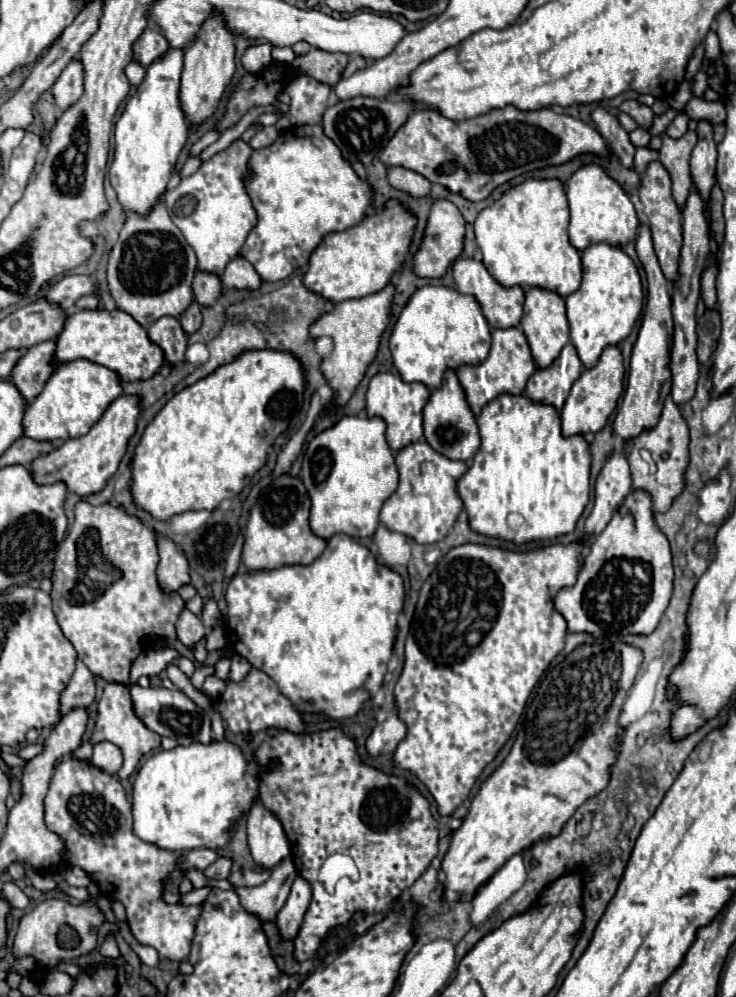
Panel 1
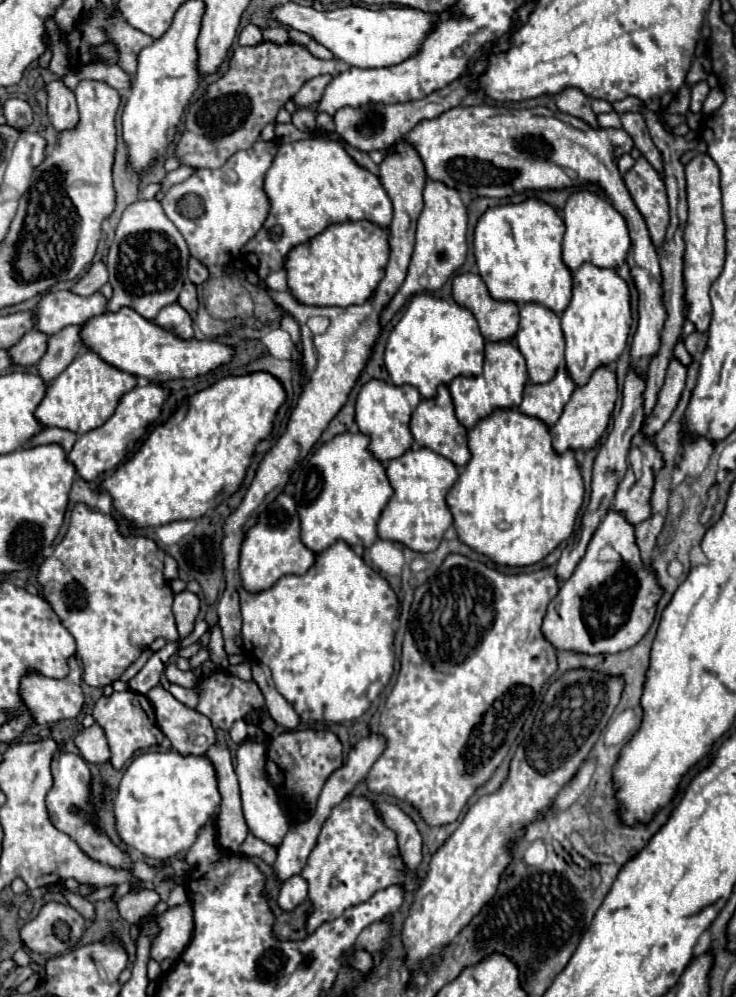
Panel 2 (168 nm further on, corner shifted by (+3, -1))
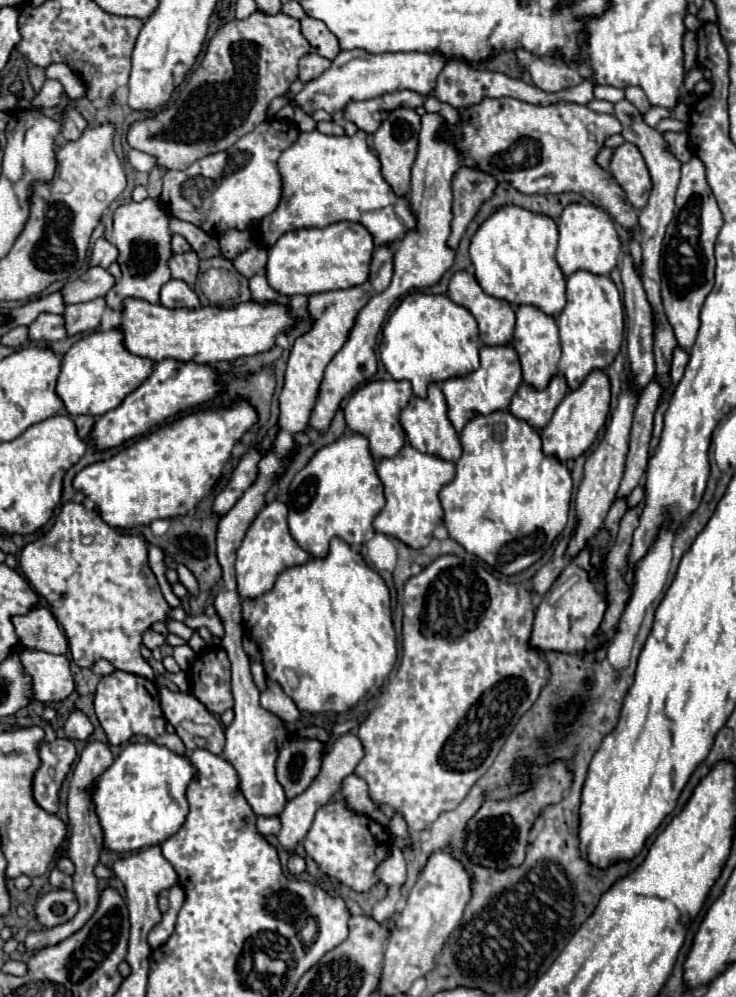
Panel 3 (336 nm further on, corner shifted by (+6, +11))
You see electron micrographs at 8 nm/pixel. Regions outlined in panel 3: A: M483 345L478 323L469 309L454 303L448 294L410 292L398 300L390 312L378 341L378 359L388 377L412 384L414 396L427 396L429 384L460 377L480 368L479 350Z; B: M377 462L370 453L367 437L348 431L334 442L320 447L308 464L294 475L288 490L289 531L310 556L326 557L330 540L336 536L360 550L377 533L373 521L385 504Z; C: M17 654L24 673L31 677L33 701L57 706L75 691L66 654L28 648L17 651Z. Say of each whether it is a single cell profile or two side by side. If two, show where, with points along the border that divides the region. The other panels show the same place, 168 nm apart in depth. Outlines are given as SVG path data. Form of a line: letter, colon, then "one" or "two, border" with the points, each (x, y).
A: one
B: one
C: one

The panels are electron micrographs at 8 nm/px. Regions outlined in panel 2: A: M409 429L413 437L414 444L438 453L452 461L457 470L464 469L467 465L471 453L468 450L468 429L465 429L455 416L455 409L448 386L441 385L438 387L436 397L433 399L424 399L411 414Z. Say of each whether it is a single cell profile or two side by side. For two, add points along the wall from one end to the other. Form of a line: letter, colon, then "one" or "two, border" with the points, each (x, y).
A: one

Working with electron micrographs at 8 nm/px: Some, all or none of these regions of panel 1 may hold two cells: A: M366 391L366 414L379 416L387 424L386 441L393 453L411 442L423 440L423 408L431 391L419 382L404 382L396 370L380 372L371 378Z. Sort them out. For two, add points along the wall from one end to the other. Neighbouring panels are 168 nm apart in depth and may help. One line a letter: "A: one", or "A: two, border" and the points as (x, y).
A: one

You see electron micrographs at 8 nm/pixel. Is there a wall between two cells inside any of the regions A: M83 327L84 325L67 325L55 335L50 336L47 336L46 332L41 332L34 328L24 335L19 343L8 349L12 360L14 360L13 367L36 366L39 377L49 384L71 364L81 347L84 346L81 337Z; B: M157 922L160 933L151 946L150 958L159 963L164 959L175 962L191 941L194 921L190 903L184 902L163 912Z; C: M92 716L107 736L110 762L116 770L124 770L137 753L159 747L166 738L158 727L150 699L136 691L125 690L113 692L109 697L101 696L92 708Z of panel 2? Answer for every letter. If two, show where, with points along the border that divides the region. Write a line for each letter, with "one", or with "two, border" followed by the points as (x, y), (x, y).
A: two, border (50, 336), (46, 351), (36, 365)
B: one
C: one

